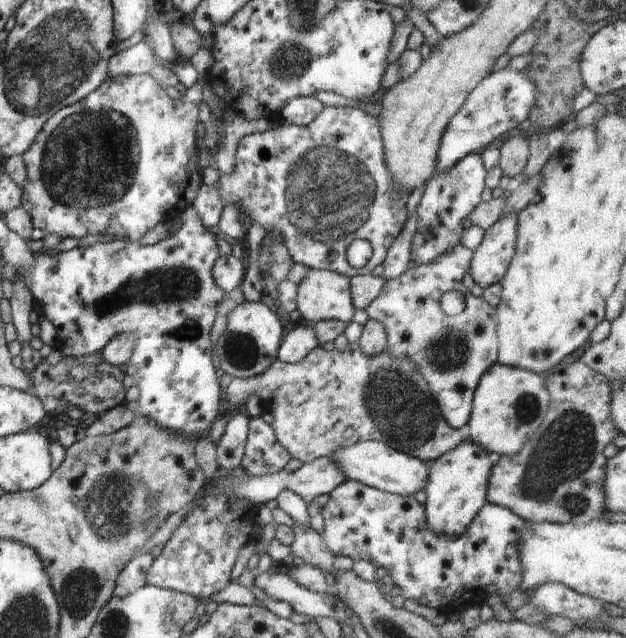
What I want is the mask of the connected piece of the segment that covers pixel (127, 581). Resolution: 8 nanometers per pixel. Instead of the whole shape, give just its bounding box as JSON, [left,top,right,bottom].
[113,553,153,597]

